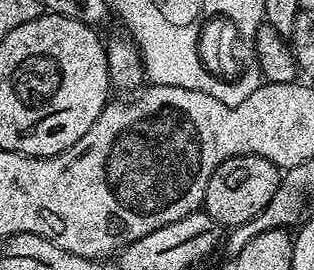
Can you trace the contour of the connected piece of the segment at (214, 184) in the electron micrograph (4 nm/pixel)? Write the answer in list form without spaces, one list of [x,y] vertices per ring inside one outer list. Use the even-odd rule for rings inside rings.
[[[253,153],[227,159],[213,172],[207,183],[204,212],[222,227],[247,223],[247,219],[255,219],[255,215],[259,215],[259,211],[263,211],[263,207],[271,203],[271,195],[275,195],[280,181],[278,166]]]

